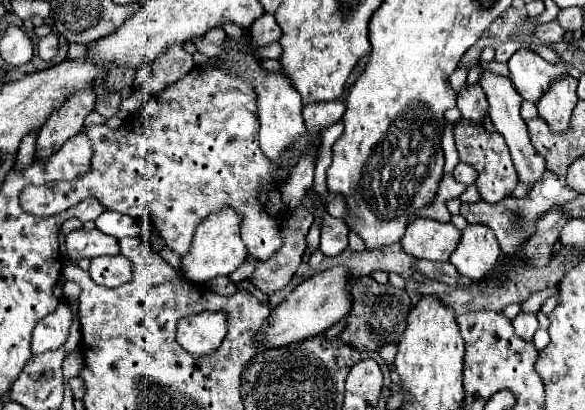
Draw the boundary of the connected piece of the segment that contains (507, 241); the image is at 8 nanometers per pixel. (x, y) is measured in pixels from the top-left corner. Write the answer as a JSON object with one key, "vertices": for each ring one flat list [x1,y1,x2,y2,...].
{"vertices":[[535,189,529,191,527,197,523,199,511,199,511,197,505,197,501,199,499,203,487,203,487,201,479,201,479,203,463,203,461,205,461,215,469,221,469,223,481,223,481,225,487,225,495,231,497,239,499,239,499,245,503,249,503,253,513,253,521,247,521,243,525,243,525,239,533,233,533,223,537,223,537,219,541,219,541,213,549,211,553,207,553,203,543,197,543,189]]}

